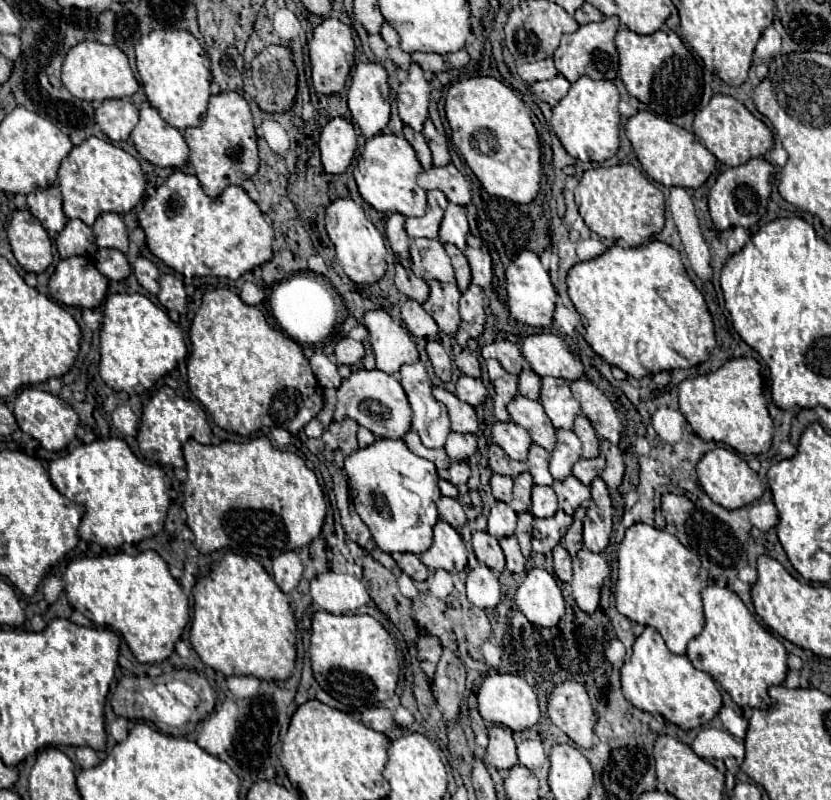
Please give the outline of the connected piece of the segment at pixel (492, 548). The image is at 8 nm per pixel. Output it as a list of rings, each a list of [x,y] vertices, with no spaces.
[[[473,533],[473,551],[477,555],[477,561],[487,565],[491,571],[501,573],[505,569],[505,555],[499,547],[499,541],[489,533]]]

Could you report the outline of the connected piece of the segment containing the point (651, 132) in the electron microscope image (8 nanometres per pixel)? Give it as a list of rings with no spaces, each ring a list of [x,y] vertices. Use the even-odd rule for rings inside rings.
[[[639,111],[637,115],[629,117],[625,133],[645,173],[665,187],[701,187],[715,169],[715,155],[709,153],[691,131],[685,131],[652,111]]]

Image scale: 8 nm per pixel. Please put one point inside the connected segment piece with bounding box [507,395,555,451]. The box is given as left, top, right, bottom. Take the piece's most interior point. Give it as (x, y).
(529, 414)

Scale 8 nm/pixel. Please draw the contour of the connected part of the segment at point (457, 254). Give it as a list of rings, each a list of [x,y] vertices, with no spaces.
[[[451,243],[445,245],[445,251],[447,251],[447,255],[449,255],[451,261],[453,261],[453,269],[455,269],[455,277],[457,277],[459,291],[465,293],[467,287],[469,287],[469,283],[471,283],[471,271],[469,271],[467,257],[463,255],[463,251],[459,251],[459,249],[453,247]]]

